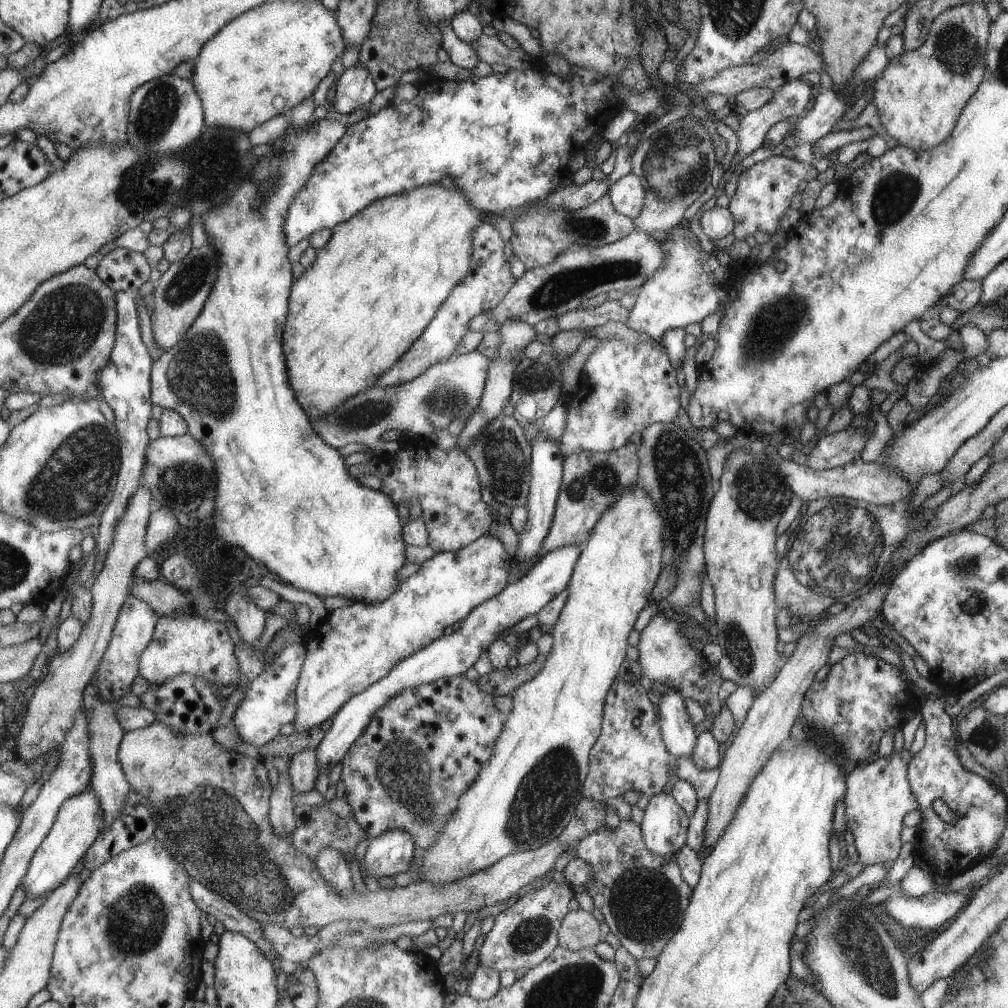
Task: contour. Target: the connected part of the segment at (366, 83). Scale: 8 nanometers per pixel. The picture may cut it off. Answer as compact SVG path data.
M357 62L344 70L335 86L332 86L328 103L339 114L350 115L354 111L359 112L363 106L367 106L376 92L372 76Z

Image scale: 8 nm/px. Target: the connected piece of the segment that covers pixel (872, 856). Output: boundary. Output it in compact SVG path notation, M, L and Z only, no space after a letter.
M906 749L892 751L886 758L877 758L865 766L854 765L846 778L846 790L842 798L847 830L851 830L858 863L885 863L895 860L902 842L899 831L903 816L918 808L917 799L910 789L906 775L909 759L913 756Z

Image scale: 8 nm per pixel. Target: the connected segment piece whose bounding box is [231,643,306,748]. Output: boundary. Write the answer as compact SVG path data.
M288 644L271 663L265 665L266 670L247 686L244 698L239 702L231 720L242 741L261 748L269 739L277 735L280 726L292 722L297 714L295 690L305 654L306 648L303 644Z

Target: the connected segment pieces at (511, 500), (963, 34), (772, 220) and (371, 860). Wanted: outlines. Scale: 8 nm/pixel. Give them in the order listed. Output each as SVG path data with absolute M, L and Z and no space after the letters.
M499 415L494 418L486 427L472 439L472 444L466 447L466 455L469 460L474 461L478 471L480 484L485 486L492 494L497 503L513 507L525 507L528 503L530 488L530 442L523 435L522 426L512 417Z
M983 3L949 7L934 18L921 47L888 59L884 76L875 79L870 90L880 124L899 145L924 151L950 134L965 104L982 82L989 30Z
M779 153L739 172L737 185L729 202L729 212L734 222L732 230L734 238L743 240L745 236L752 235L755 230L765 232L767 237L773 235L779 229L779 219L789 206L789 200L797 190L799 182L815 179L817 174L818 171L813 165L795 161Z
M400 829L383 831L375 838L369 838L363 859L358 864L360 878L365 879L370 876L373 879L383 878L383 876L395 876L400 872L408 870L408 862L414 852L414 842L412 836Z

